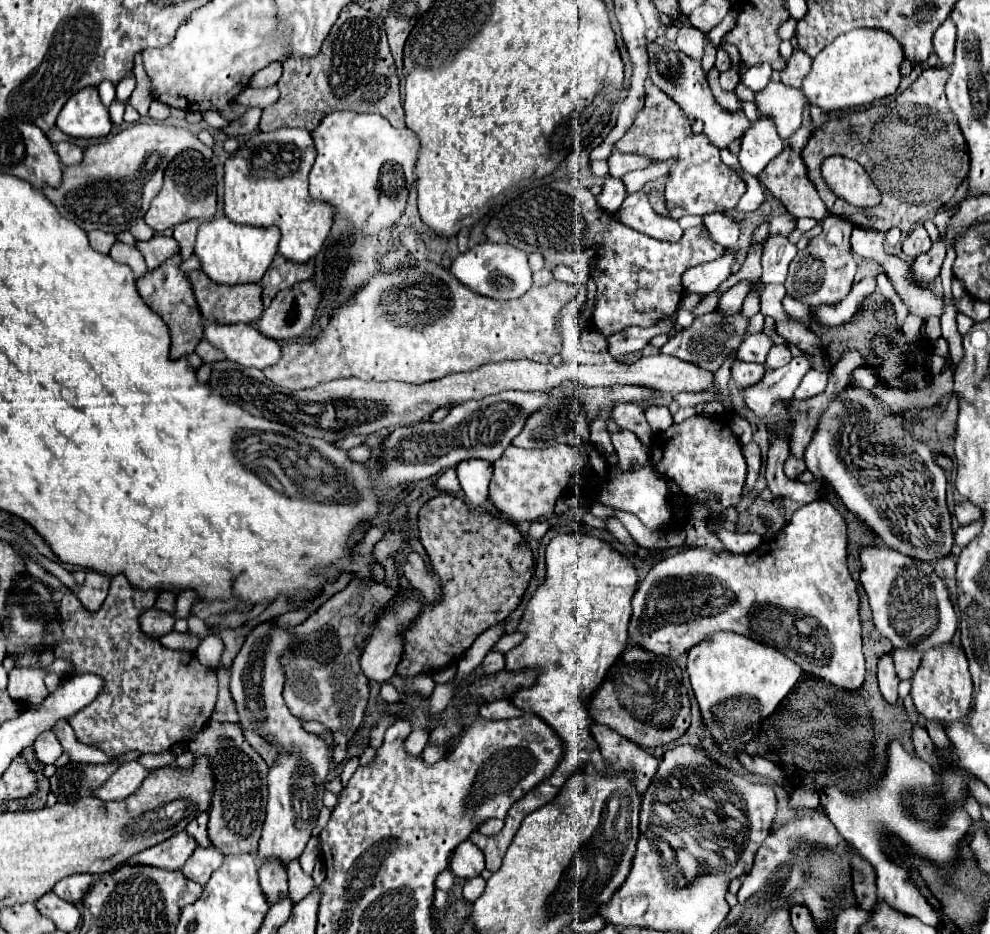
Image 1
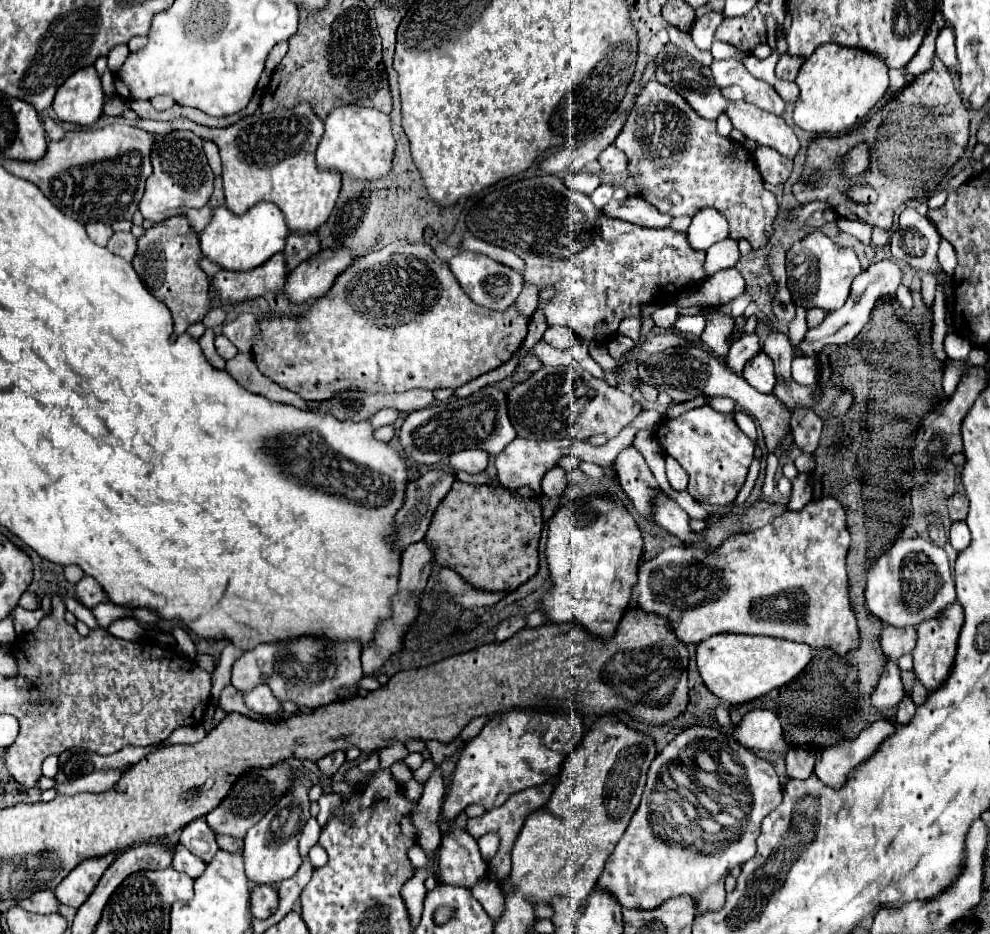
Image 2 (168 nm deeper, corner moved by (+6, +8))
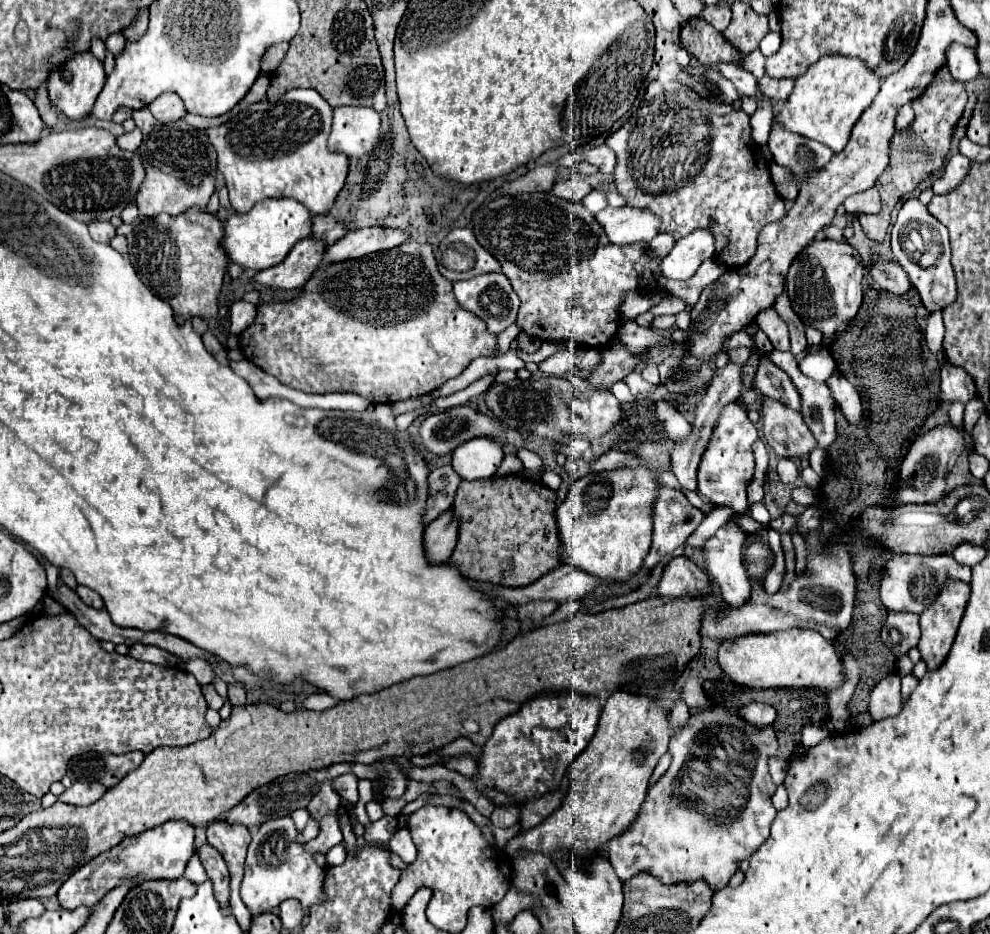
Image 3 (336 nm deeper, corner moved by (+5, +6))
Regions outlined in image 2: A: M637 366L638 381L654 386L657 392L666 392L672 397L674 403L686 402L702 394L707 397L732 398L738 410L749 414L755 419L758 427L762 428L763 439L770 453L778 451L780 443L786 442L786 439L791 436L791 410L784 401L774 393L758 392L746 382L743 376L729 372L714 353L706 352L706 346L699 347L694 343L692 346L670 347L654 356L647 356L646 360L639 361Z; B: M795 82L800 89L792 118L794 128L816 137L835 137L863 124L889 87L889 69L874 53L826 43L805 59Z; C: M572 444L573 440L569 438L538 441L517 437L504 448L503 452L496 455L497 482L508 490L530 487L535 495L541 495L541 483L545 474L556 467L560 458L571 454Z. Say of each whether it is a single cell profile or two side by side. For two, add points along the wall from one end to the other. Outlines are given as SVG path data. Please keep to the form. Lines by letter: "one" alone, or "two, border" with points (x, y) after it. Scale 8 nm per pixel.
A: one
B: one
C: one

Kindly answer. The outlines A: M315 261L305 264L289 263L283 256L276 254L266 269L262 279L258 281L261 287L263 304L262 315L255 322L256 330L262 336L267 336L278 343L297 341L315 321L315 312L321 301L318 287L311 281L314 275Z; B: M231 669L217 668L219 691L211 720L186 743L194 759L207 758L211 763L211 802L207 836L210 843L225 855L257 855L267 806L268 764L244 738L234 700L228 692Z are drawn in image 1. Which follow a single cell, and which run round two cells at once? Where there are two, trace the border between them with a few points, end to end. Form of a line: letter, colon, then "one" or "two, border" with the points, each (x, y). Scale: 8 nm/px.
A: two, border (310, 280), (308, 279), (305, 282), (299, 282), (280, 290), (263, 309)
B: two, border (211, 720), (216, 719), (218, 721), (238, 723)

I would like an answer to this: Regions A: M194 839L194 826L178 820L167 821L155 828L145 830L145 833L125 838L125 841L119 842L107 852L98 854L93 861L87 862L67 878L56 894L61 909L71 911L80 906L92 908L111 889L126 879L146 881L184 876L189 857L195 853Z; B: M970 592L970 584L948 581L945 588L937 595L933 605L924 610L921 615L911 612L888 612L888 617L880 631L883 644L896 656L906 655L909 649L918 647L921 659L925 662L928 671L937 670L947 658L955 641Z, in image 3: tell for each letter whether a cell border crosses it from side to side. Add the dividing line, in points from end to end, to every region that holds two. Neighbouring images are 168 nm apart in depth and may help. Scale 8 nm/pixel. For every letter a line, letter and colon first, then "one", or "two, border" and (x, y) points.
A: one
B: two, border (920, 615), (920, 631), (918, 646)

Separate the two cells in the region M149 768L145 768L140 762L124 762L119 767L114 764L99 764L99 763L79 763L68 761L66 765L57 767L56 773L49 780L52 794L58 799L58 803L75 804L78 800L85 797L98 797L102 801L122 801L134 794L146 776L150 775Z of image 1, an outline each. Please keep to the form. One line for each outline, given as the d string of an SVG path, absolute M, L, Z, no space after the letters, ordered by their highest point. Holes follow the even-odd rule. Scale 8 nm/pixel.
M68 761L57 767L49 780L52 794L58 803L75 804L78 800L95 795L117 770L114 764L79 763Z
M124 762L95 792L95 797L106 802L122 801L142 786L142 782L146 776L150 775L150 772L149 768L145 768L140 762Z

